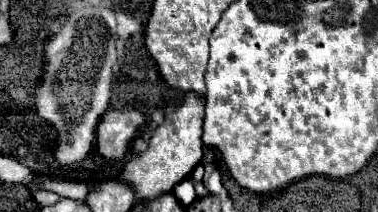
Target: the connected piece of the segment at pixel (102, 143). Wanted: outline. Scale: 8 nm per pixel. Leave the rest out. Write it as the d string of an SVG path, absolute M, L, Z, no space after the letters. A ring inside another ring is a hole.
M139 110L123 114L107 112L97 126L97 148L107 160L121 160L139 130L145 126L145 116Z

